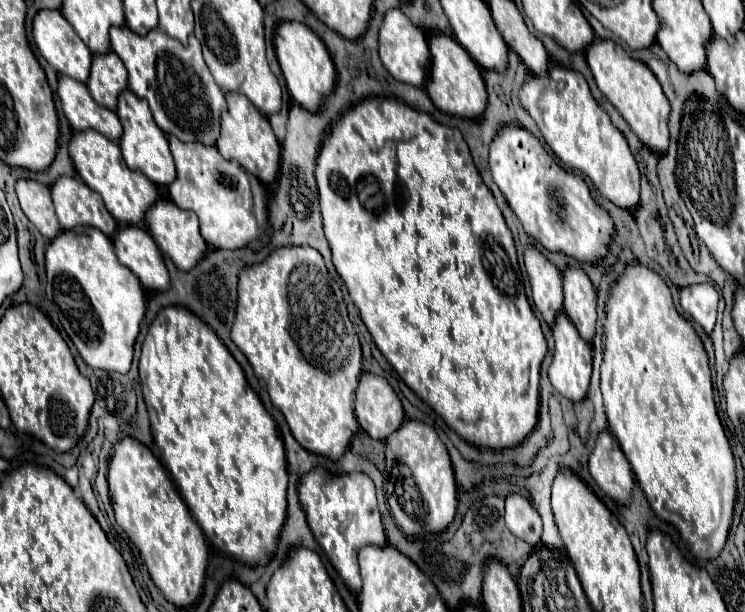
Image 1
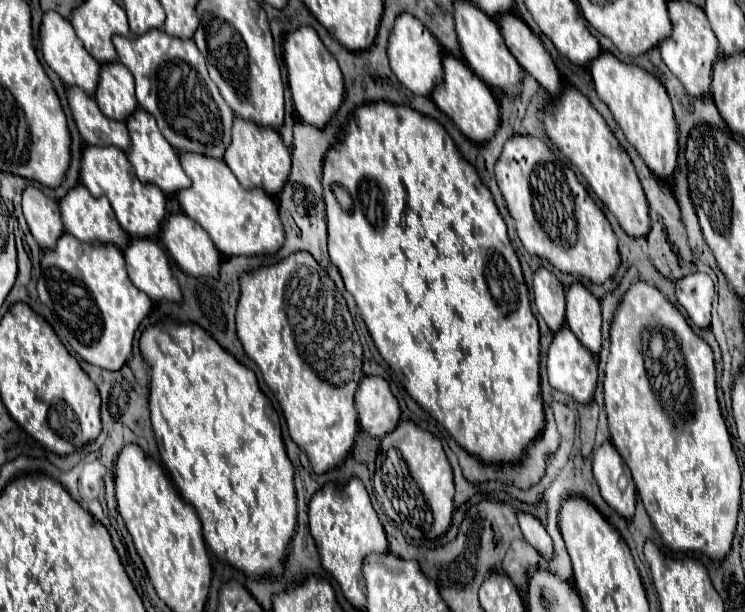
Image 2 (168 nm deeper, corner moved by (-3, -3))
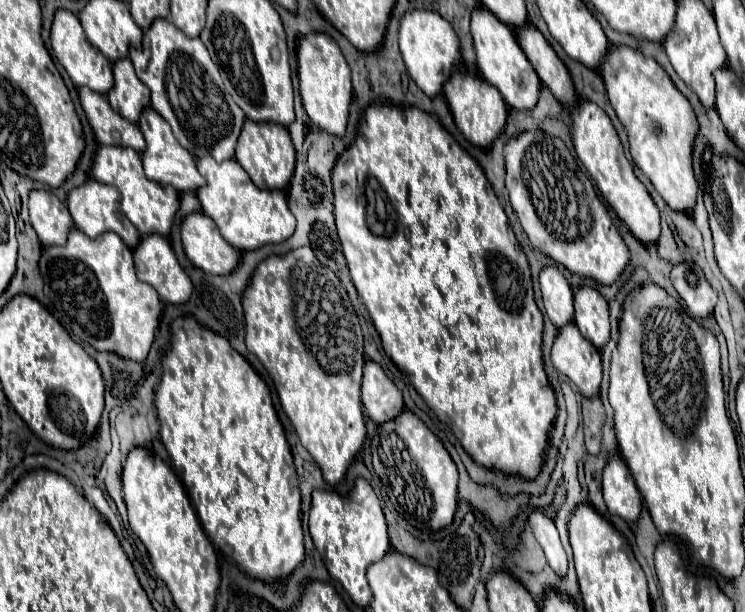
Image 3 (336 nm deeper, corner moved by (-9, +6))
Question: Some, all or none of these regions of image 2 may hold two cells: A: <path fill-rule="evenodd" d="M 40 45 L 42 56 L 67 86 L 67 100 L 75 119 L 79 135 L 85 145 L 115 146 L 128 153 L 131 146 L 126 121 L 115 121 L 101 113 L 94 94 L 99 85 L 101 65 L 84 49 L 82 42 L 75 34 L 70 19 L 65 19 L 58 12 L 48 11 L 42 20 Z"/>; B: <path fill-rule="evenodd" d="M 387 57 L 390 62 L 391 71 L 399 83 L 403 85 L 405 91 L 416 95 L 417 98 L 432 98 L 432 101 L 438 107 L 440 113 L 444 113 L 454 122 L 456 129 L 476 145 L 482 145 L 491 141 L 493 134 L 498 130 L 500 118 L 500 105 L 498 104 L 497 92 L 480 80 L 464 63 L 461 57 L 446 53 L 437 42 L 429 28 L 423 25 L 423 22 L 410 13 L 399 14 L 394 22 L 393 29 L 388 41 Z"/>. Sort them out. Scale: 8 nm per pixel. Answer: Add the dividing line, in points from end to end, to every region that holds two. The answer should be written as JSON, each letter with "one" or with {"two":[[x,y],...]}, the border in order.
{"A":{"two":[[67,87],[77,86],[93,96]]},"B":{"two":[[445,52],[441,59],[442,81],[430,92],[430,96]]}}

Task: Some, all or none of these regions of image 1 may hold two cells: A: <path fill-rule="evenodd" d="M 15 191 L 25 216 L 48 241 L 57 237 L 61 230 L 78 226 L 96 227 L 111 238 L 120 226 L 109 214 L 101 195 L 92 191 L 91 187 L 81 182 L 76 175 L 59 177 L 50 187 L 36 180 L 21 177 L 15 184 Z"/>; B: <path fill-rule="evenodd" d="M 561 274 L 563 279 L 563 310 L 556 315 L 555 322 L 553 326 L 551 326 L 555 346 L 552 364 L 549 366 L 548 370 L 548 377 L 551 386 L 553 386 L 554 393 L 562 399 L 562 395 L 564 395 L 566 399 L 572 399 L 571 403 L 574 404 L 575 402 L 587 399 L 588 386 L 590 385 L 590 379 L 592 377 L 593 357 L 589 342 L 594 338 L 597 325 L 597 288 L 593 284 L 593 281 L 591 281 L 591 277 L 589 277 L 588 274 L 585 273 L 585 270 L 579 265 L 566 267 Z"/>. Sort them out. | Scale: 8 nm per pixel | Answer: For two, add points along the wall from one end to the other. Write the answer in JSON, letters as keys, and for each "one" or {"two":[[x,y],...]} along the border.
{"A":{"two":[[50,187],[52,205],[61,229]]},"B":{"two":[[563,309],[577,332],[588,342]]}}

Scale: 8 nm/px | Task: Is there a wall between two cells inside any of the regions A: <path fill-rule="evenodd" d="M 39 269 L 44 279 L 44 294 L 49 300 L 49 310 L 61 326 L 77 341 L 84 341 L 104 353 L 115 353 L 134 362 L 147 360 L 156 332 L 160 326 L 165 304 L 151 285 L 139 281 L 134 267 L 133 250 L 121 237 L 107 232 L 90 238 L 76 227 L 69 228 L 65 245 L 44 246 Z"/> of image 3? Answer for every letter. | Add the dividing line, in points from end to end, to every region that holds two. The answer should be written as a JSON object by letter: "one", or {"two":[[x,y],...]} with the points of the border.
{"A":"one"}

